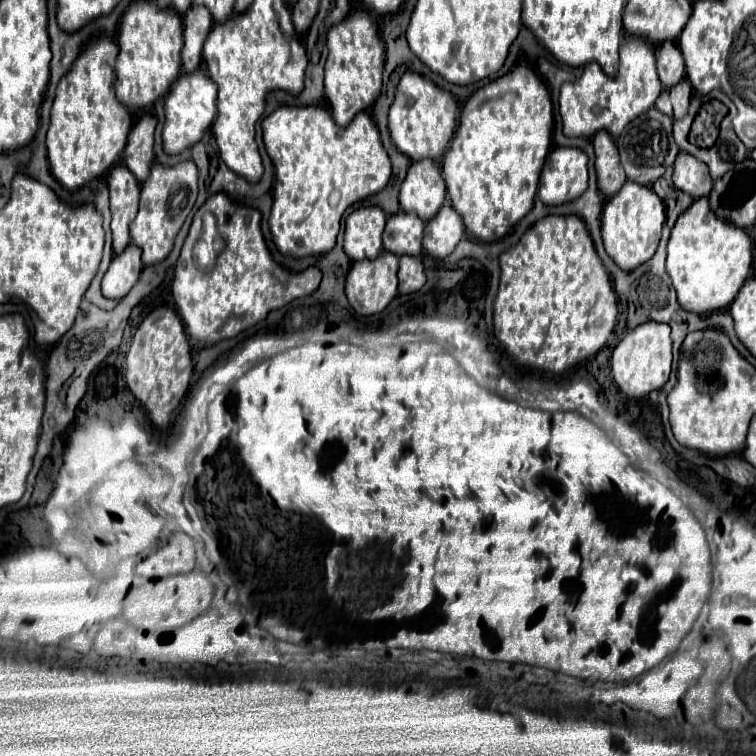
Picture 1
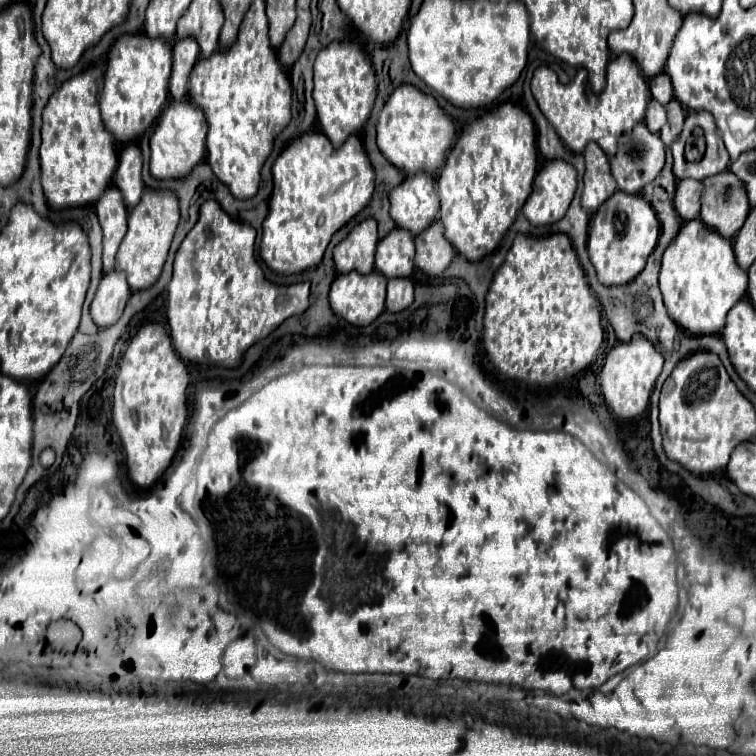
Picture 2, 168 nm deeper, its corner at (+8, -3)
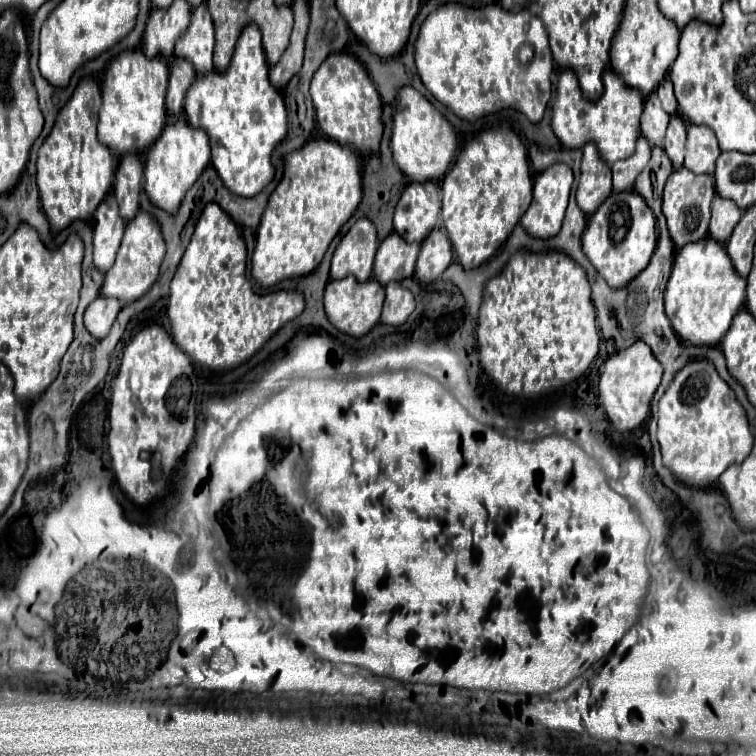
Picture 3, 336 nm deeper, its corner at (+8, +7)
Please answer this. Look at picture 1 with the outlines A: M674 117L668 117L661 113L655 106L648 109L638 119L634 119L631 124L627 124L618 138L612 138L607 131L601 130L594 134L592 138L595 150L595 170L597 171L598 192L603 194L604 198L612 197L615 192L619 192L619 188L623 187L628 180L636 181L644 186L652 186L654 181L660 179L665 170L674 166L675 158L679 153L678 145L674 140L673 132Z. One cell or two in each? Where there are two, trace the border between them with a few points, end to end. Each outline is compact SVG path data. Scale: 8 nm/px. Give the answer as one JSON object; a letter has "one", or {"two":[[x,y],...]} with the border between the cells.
{"A":{"two":[[615,139],[619,162],[628,179]]}}

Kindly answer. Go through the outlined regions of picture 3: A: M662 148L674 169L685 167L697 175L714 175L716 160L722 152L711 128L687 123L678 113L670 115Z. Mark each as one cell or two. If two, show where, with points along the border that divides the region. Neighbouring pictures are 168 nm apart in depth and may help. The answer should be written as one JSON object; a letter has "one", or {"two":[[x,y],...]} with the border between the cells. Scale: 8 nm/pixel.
{"A":{"two":[[687,123],[685,125],[685,146],[682,166]]}}

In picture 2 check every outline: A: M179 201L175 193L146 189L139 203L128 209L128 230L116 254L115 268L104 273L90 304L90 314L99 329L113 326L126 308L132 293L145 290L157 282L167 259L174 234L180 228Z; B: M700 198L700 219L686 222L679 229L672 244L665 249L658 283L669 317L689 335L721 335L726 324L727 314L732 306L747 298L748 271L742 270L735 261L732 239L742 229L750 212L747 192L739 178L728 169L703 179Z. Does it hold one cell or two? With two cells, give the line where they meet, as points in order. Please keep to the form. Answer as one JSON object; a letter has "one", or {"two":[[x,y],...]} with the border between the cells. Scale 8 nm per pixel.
{"A":{"two":[[114,270],[120,271],[125,277],[131,293]]},"B":{"two":[[700,218],[704,224],[731,241]]}}

